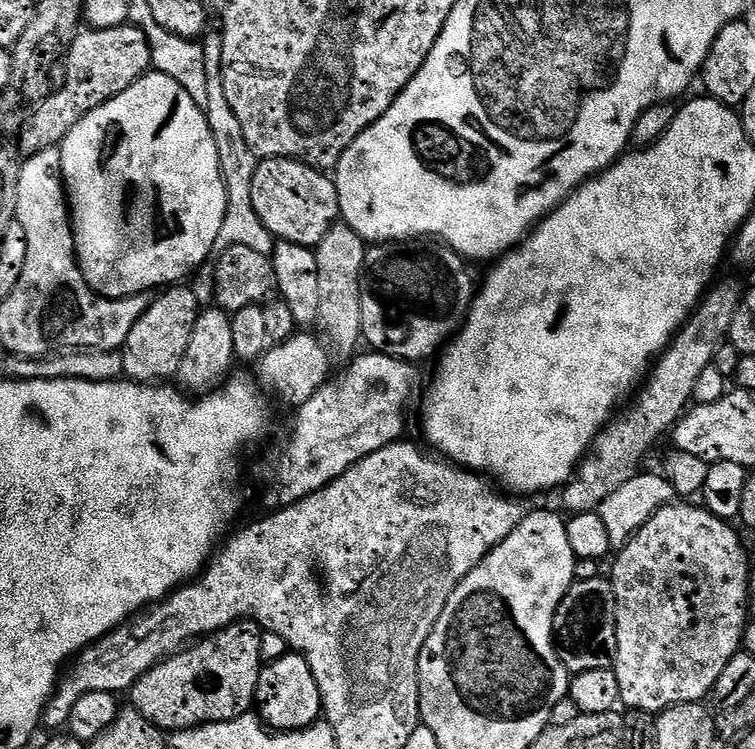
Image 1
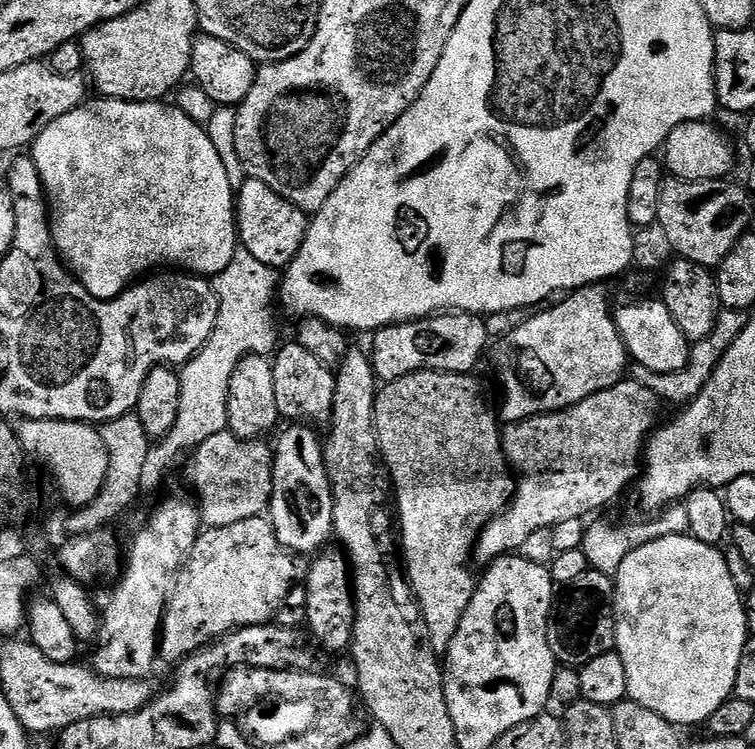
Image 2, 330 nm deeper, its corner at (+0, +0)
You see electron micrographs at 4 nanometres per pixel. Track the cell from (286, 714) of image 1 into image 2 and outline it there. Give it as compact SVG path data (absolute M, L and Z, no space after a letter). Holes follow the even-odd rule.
M321 551L313 559L317 560L313 562L312 569L309 572L307 569L306 572L308 590L306 628L311 639L317 645L320 643L326 651L347 653L352 646L352 631L356 625L356 602L352 594L350 565L343 551L328 551Z

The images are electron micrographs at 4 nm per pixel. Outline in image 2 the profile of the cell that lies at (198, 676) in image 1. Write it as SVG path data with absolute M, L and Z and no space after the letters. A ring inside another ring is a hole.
M255 516L246 518L242 522L234 522L234 526L222 526L221 528L208 528L201 531L200 537L194 542L194 550L188 555L188 561L184 563L184 568L176 575L176 589L172 592L172 598L168 601L168 610L164 613L164 625L160 628L160 651L159 655L168 660L183 662L188 657L193 656L202 648L207 648L209 644L217 641L222 636L227 636L229 632L234 632L238 628L249 628L259 624L273 623L280 615L280 609L283 608L286 598L297 587L302 580L302 568L295 555L289 552L287 548L282 547L278 542L278 534L274 530L271 519L264 516Z

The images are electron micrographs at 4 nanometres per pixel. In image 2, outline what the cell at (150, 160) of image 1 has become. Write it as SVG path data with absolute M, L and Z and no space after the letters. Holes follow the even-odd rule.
M100 98L97 101L97 104L89 103L87 106L75 108L70 114L50 122L48 132L52 140L41 138L30 146L32 161L37 164L38 174L44 183L44 194L52 221L52 241L56 243L56 251L59 252L68 271L83 284L95 300L115 300L129 285L153 270L183 270L205 278L214 278L222 270L226 270L226 266L230 266L238 251L234 186L226 174L222 158L218 158L218 150L214 150L214 142L210 142L207 131L201 125L199 128L186 113L179 112L176 108L167 108L167 103L164 102L138 104L107 98Z

